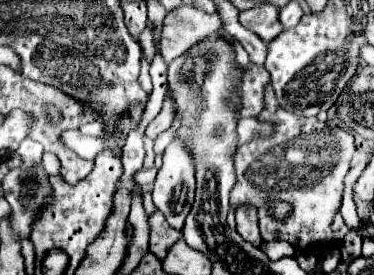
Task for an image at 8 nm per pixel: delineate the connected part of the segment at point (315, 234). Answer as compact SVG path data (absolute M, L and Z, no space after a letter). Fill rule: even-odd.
M266 88L266 108L258 116L260 121L269 121L275 125L276 134L272 138L264 140L254 140L238 148L236 152L236 174L238 174L238 184L232 190L230 196L230 206L256 206L258 210L258 220L260 220L260 234L264 240L288 240L292 246L298 250L322 250L328 248L336 242L342 242L344 234L348 232L348 226L344 224L342 216L338 214L340 202L342 202L342 180L346 172L350 170L350 160L354 156L354 138L350 132L334 126L332 128L322 128L321 121L316 117L296 116L280 107L276 102L273 88ZM268 198L280 198L290 204L294 204L294 214L284 220L284 222L272 222L268 212L266 212L266 200Z

